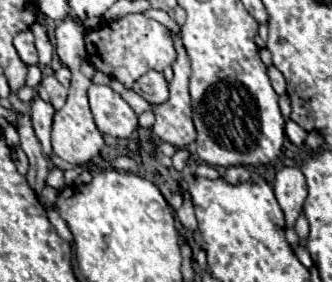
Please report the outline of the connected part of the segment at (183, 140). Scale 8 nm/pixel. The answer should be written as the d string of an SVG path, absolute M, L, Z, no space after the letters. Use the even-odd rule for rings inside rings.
M172 32L172 40L174 40L174 48L176 48L176 62L174 62L174 78L172 78L172 86L170 86L170 98L164 102L164 104L150 104L146 102L142 96L138 96L136 92L132 90L126 90L122 88L122 84L118 84L118 80L112 80L110 82L110 88L120 92L120 96L138 112L146 112L146 110L152 110L154 116L156 116L156 122L152 126L152 132L154 132L154 138L162 138L170 144L174 144L176 148L182 148L182 146L188 146L190 142L196 140L196 130L194 130L194 124L192 124L192 106L190 106L190 94L188 94L188 76L190 76L190 58L186 54L186 48L182 44L182 38L180 34L174 34Z

